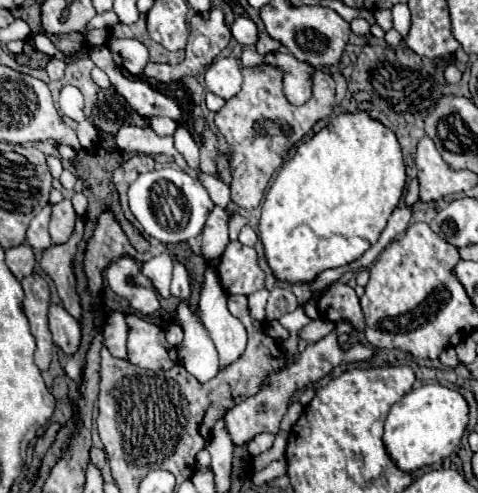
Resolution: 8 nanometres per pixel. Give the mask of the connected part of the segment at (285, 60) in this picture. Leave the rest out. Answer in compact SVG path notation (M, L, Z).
M284 46L279 51L265 55L265 63L283 71L283 93L289 103L303 105L311 99L315 73L311 65L295 59Z

